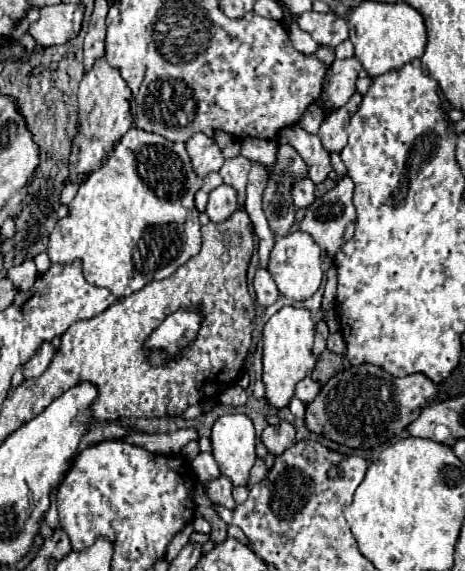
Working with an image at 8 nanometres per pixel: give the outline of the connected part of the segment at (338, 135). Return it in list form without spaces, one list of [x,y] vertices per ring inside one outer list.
[[[353,94],[351,100],[343,108],[331,112],[323,120],[317,136],[319,136],[319,140],[321,140],[321,144],[323,144],[323,148],[327,152],[341,152],[347,146],[347,126],[349,126],[349,118],[357,110],[359,102],[361,102],[361,94]]]

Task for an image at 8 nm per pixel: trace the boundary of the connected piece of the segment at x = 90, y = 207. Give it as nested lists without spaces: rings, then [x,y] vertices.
[[[131,128],[117,144],[109,162],[81,184],[69,204],[69,214],[55,224],[49,236],[47,254],[55,264],[81,260],[83,274],[93,286],[107,288],[113,296],[129,296],[153,280],[169,278],[201,250],[199,212],[193,202],[201,186],[203,178],[195,174],[183,142],[169,142],[163,136]]]

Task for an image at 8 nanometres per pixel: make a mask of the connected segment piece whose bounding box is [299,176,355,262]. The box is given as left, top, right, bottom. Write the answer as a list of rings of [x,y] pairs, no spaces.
[[[345,176],[341,182],[337,182],[337,186],[335,186],[333,190],[329,190],[323,198],[315,200],[315,202],[307,208],[303,220],[299,222],[299,230],[311,234],[313,240],[321,246],[321,250],[329,256],[331,262],[335,262],[337,252],[345,246],[347,240],[351,240],[353,230],[355,230],[355,206],[353,206],[351,196],[353,196],[353,184],[351,184],[351,180]]]

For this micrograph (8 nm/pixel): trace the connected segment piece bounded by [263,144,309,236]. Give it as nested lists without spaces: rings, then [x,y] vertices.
[[[289,144],[279,146],[275,166],[269,170],[267,188],[263,192],[263,212],[275,236],[289,234],[295,224],[295,206],[291,198],[293,186],[307,178],[307,164]]]

